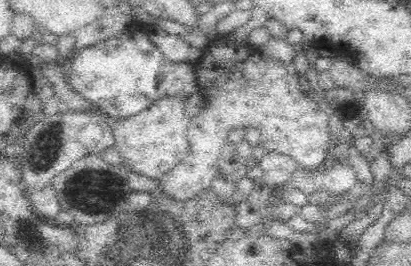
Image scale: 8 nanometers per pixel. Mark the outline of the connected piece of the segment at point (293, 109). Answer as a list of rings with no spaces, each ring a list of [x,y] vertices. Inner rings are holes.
[[[221,37],[215,42],[208,43],[202,50],[202,55],[195,62],[198,89],[205,98],[205,106],[201,113],[191,120],[188,133],[189,149],[186,157],[173,167],[171,173],[155,179],[156,189],[163,191],[167,196],[178,200],[186,200],[196,196],[199,192],[211,189],[212,181],[220,175],[217,159],[219,150],[227,141],[233,130],[244,130],[252,127],[261,132],[261,145],[265,151],[277,152],[292,157],[298,168],[312,170],[321,165],[322,159],[328,150],[329,115],[319,109],[319,101],[303,89],[301,76],[297,74],[294,65],[267,57],[254,46],[249,47],[249,38]]]

